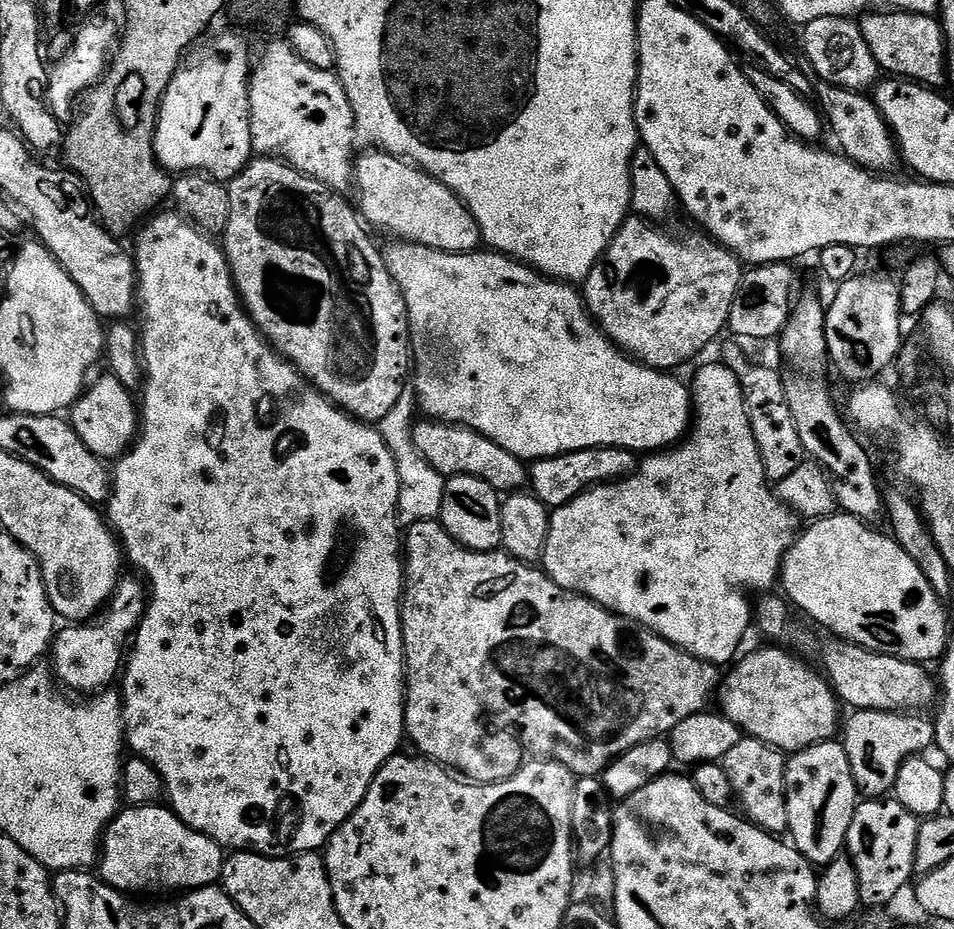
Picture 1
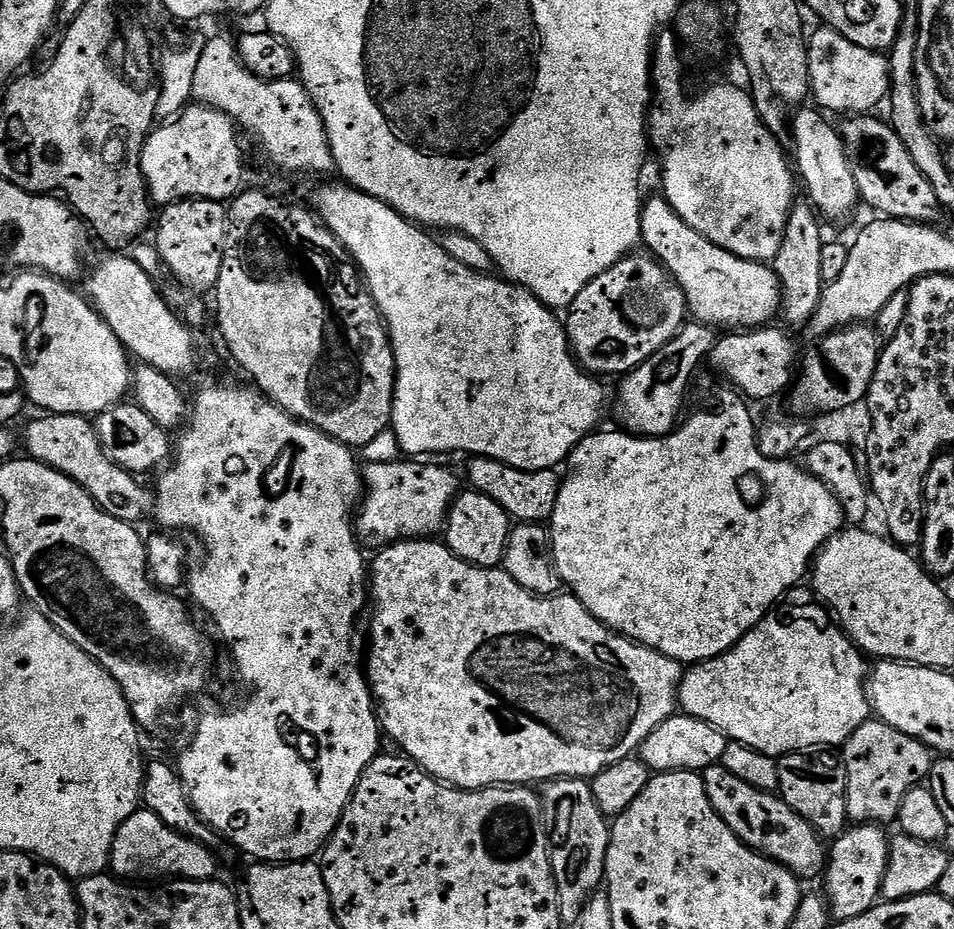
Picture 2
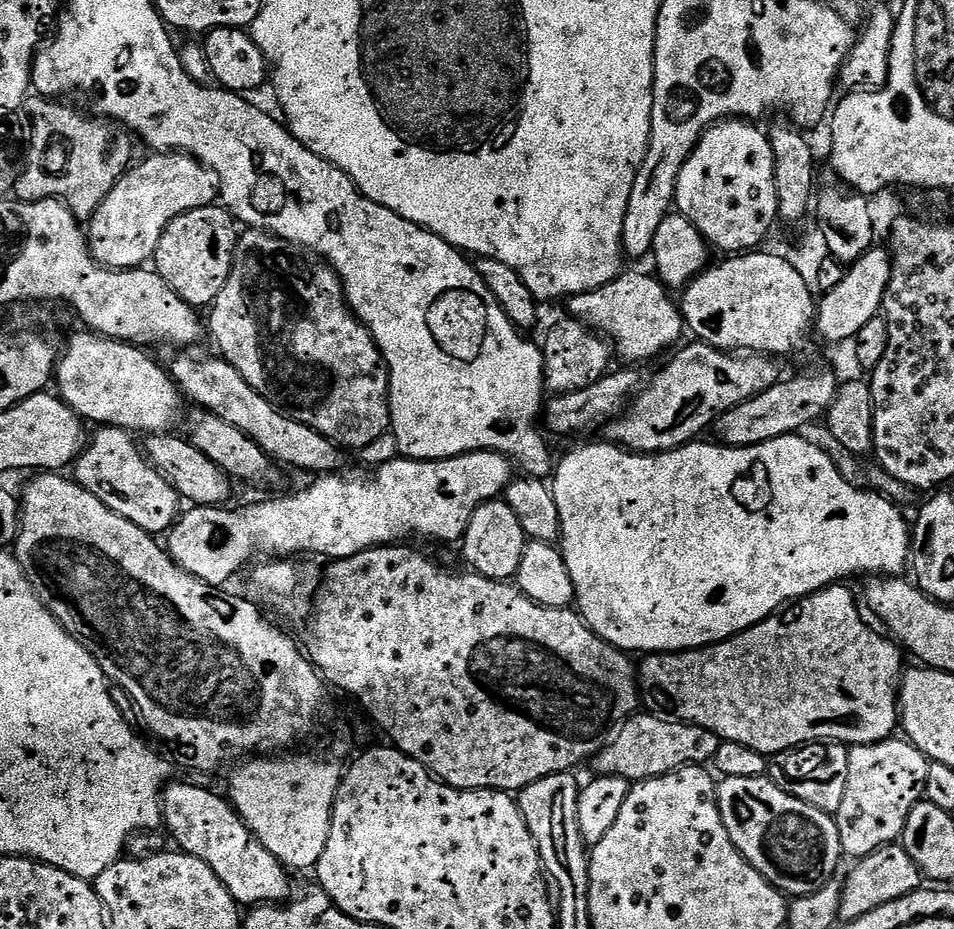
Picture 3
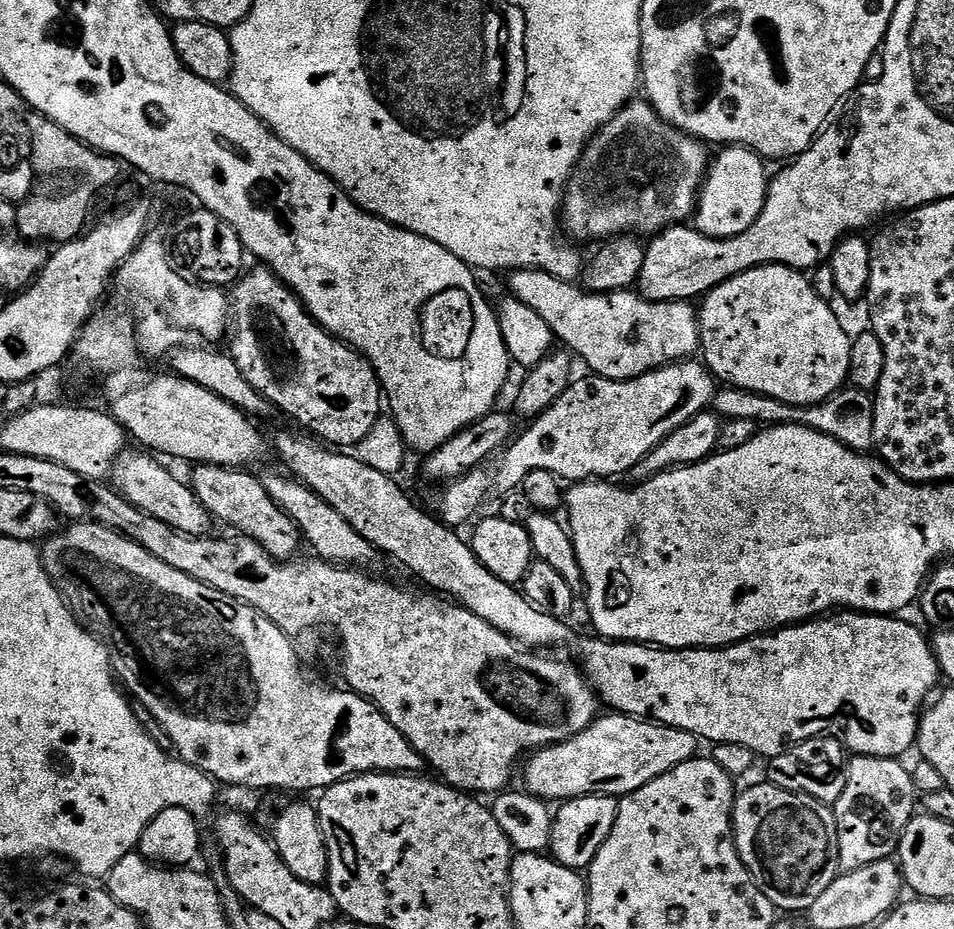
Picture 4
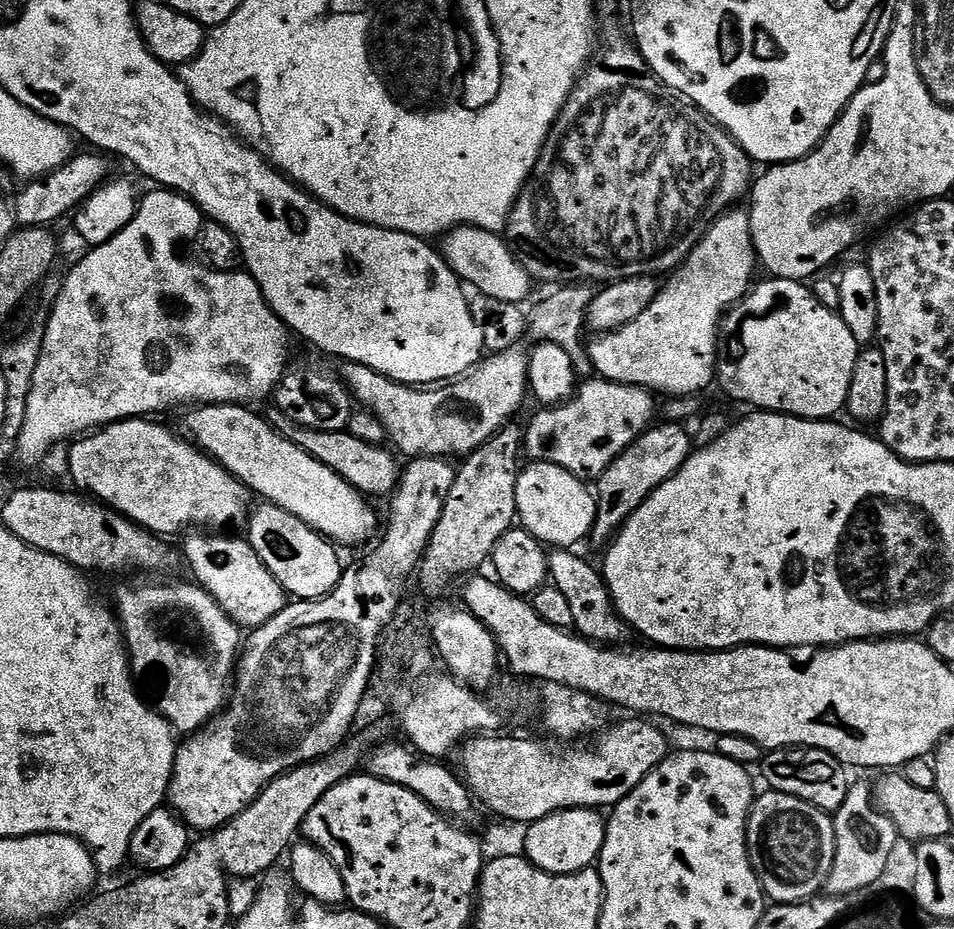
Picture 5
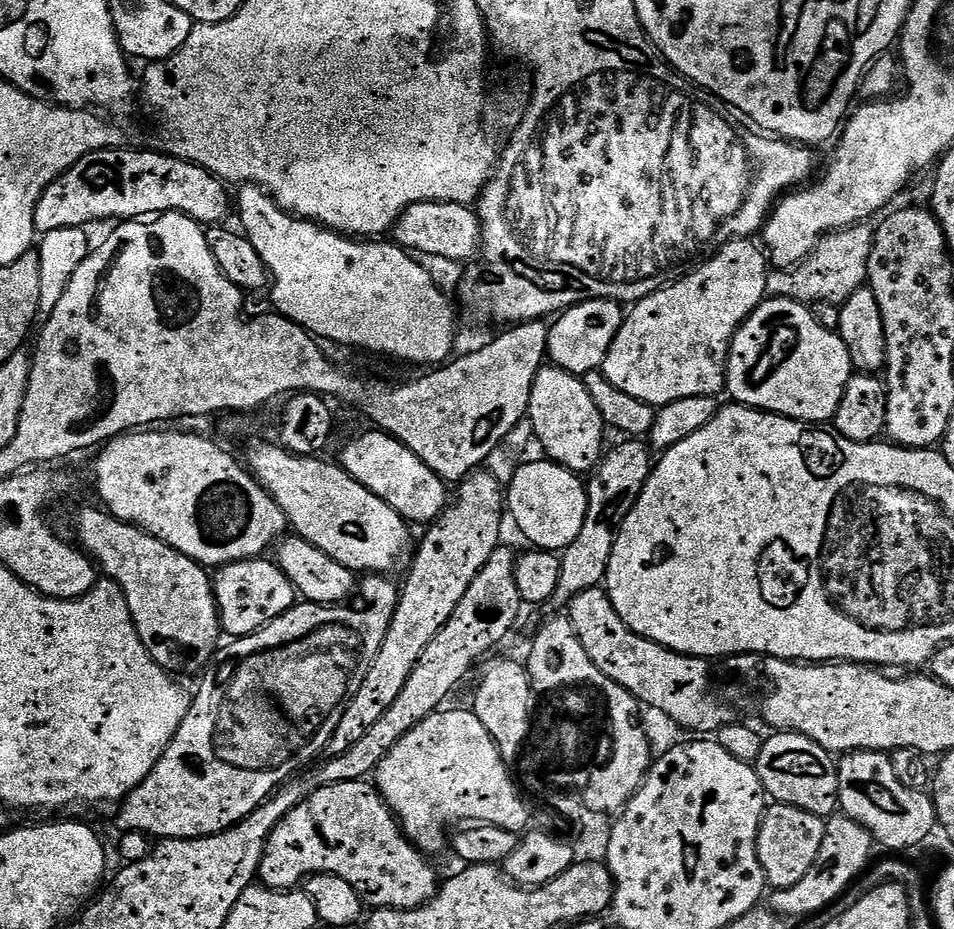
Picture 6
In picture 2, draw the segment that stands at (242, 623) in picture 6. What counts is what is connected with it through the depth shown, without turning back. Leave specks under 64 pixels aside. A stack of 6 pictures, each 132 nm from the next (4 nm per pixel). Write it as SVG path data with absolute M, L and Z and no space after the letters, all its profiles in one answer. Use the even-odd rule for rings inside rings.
M40 414L37 420L32 420L28 424L28 429L24 432L24 444L28 447L27 455L38 461L40 464L50 466L54 470L58 470L62 474L66 474L74 482L78 482L78 486L82 486L86 490L86 494L90 494L90 498L94 498L94 502L103 512L109 512L114 518L119 520L127 520L129 522L137 522L144 515L151 513L154 508L154 496L151 491L148 492L139 484L137 477L125 470L122 466L118 466L106 454L106 450L102 450L102 442L96 433L95 423L87 416L62 416L59 414Z

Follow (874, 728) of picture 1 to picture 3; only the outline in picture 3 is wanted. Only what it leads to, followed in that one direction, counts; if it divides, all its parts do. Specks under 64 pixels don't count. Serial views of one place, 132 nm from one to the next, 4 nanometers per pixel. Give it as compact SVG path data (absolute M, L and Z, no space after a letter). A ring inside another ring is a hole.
M896 739L848 748L846 794L842 794L842 806L838 806L834 813L845 857L869 856L882 846L897 843L904 835L910 810L925 799L924 787L930 761L907 739Z

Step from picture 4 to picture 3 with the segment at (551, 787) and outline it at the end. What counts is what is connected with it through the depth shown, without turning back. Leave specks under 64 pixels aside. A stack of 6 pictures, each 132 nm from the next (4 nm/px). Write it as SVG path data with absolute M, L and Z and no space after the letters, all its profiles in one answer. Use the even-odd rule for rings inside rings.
M643 714L627 720L620 728L619 736L604 745L604 749L594 758L595 771L601 776L620 776L629 782L639 782L655 776L665 776L667 772L685 766L707 765L714 758L720 739L696 724L669 720L659 720L656 716Z

